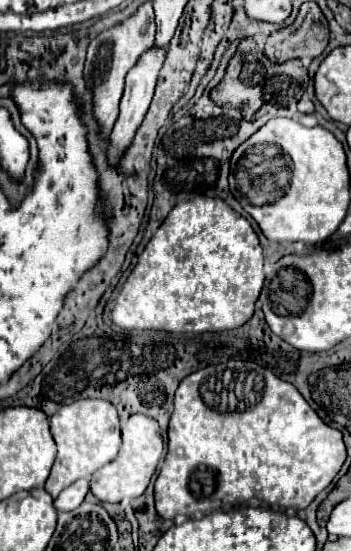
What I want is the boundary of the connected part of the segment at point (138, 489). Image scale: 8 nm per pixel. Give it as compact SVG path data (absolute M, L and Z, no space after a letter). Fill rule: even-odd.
M146 415L130 417L128 423L122 427L122 447L118 457L106 463L102 469L98 469L98 473L94 473L94 477L90 479L92 493L100 501L108 501L108 503L120 503L124 497L130 499L140 497L146 491L152 475L156 473L162 453L164 453L164 439L158 421Z

